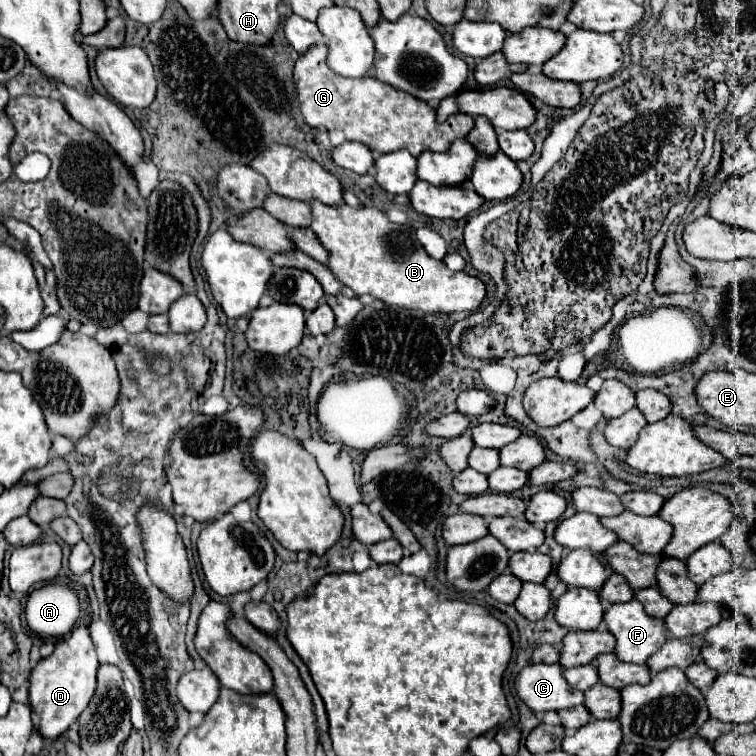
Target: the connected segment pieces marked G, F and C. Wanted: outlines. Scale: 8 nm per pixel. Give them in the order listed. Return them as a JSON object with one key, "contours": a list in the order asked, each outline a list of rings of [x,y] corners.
{"contours":[[[[325,44],[313,46],[305,52],[293,70],[295,86],[299,92],[301,114],[311,128],[325,126],[327,130],[341,130],[347,140],[361,142],[373,152],[387,154],[398,150],[409,150],[412,156],[419,156],[425,150],[445,152],[457,138],[465,138],[473,128],[475,118],[469,114],[453,114],[443,124],[435,120],[435,108],[397,90],[377,78],[345,78],[333,74],[325,64]]],[[[631,600],[627,604],[611,604],[605,610],[603,624],[607,626],[607,630],[617,640],[615,654],[619,656],[619,660],[633,662],[633,664],[645,664],[647,658],[651,654],[655,654],[665,644],[665,640],[669,636],[669,632],[665,630],[665,620],[663,618],[653,618],[653,616],[645,614],[641,602],[637,602],[637,600]]],[[[529,664],[515,680],[517,694],[533,712],[563,710],[583,704],[583,692],[571,690],[559,664]]]]}

